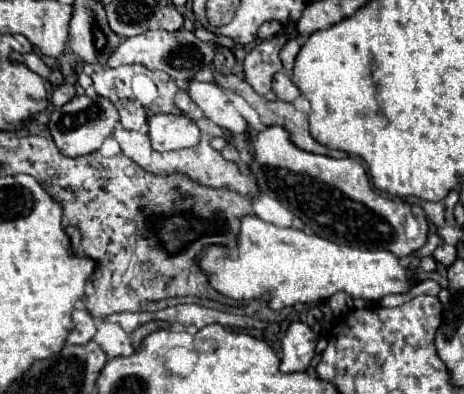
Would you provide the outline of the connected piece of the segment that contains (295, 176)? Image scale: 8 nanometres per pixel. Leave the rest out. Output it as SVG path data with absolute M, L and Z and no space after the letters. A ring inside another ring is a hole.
M280 126L266 128L264 132L256 134L250 144L256 152L250 170L258 178L260 192L266 192L270 198L294 212L316 236L334 240L336 244L350 244L354 248L390 250L398 258L410 256L424 246L428 238L428 222L422 208L412 208L406 202L394 202L374 192L358 158L347 156L336 160L298 150L290 142L288 132ZM408 212L416 214L420 224L420 234L414 240L406 238L404 230Z

